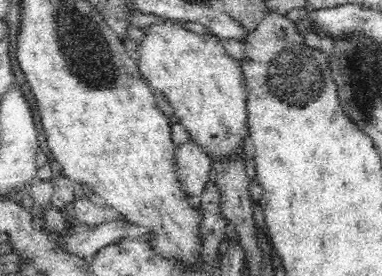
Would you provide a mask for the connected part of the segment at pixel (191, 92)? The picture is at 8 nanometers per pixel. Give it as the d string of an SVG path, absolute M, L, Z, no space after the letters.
M164 20L164 22L160 22L160 24L152 24L152 26L148 26L148 28L144 28L146 30L146 36L140 40L140 50L138 51L138 64L140 64L140 73L144 78L144 81L148 84L148 87L153 92L161 93L172 106L172 110L174 111L174 115L177 116L180 121L179 123L184 125L190 133L189 138L192 141L201 143L203 147L207 151L209 151L210 158L213 161L217 161L218 159L229 159L230 157L238 157L238 159L244 159L246 161L246 144L249 143L249 129L248 129L248 114L247 114L247 93L243 78L243 71L241 68L241 63L239 61L234 60L232 56L228 56L225 48L222 46L220 39L215 35L202 35L190 32L190 30L186 28L180 28L178 24L172 20Z

